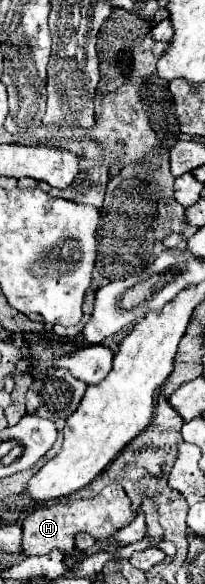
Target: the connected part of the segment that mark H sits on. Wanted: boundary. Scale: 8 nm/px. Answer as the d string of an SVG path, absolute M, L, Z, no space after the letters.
M118 483L104 487L102 493L98 493L92 499L72 501L72 503L60 501L60 503L42 505L42 507L34 509L32 513L28 513L28 517L22 521L24 553L26 555L48 555L52 549L60 549L64 553L64 557L70 557L76 549L78 533L88 533L96 541L102 541L102 539L114 535L118 529L128 525L128 513L134 513L132 501L128 499L122 485L118 485Z

